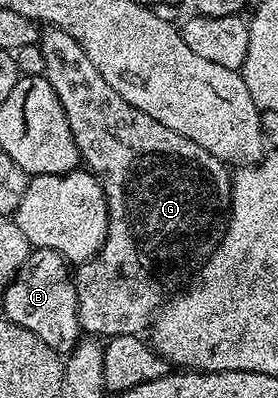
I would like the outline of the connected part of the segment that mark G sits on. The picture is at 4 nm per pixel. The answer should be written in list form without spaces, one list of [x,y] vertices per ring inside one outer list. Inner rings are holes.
[[[55,28],[45,29],[40,36],[39,50],[40,58],[44,61],[43,77],[48,79],[50,88],[54,88],[54,92],[66,112],[66,120],[70,120],[70,132],[78,144],[81,159],[85,163],[89,162],[87,165],[90,167],[91,173],[95,174],[97,180],[100,181],[100,186],[108,198],[108,232],[106,240],[96,257],[88,262],[79,263],[74,270],[77,304],[76,318],[80,321],[80,329],[88,336],[104,334],[103,337],[105,339],[117,338],[123,334],[143,335],[151,327],[152,320],[156,317],[156,311],[166,301],[166,293],[164,294],[164,266],[172,266],[175,262],[188,262],[191,258],[196,257],[204,260],[216,249],[218,239],[222,234],[222,219],[227,215],[229,206],[232,205],[232,174],[225,163],[219,162],[213,154],[206,152],[206,148],[198,148],[198,144],[194,144],[194,140],[186,140],[186,136],[178,136],[178,132],[173,132],[171,128],[166,128],[166,124],[158,124],[158,120],[154,120],[151,116],[146,116],[146,112],[138,112],[138,108],[126,104],[126,100],[122,100],[122,96],[118,96],[118,92],[114,92],[114,88],[110,88],[110,84],[106,84],[106,80],[102,80],[102,72],[98,72],[98,68],[94,68],[94,64],[90,61],[90,56],[86,56],[86,52],[82,52],[82,48],[78,44],[78,40],[74,40],[74,36]]]

